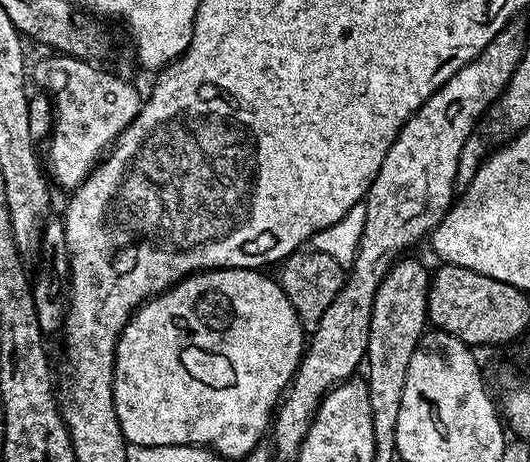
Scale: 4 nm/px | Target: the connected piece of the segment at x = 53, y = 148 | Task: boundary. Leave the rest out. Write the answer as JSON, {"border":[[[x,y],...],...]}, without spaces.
{"border":[[[51,56],[55,58],[43,58],[36,64],[35,70],[33,66],[33,82],[40,86],[43,90],[48,90],[51,93],[51,102],[55,105],[55,123],[51,126],[51,139],[47,142],[47,158],[45,154],[45,166],[49,171],[49,178],[56,187],[60,186],[61,189],[67,190],[66,192],[74,192],[78,186],[91,175],[91,171],[99,165],[101,159],[106,155],[107,151],[114,146],[115,141],[121,136],[121,132],[125,132],[125,128],[137,116],[141,105],[141,93],[131,82],[126,82],[123,78],[117,78],[115,75],[110,74],[107,70],[98,70],[98,65],[92,64],[90,61],[82,58],[69,58],[66,56]]]}

